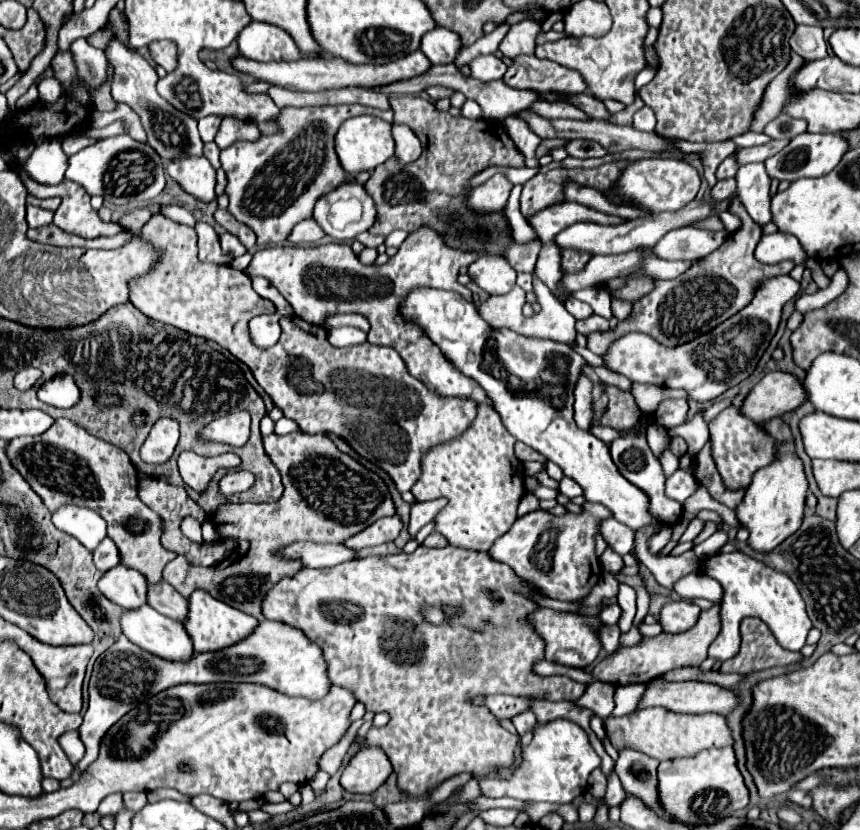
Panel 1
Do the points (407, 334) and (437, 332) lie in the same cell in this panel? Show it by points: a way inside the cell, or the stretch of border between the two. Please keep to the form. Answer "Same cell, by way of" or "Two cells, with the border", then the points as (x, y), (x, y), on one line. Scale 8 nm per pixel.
Two cells, with the border (406, 295), (399, 307), (401, 319), (420, 328), (421, 333), (424, 333), (439, 348), (439, 351), (444, 354), (445, 359), (452, 363), (455, 368)

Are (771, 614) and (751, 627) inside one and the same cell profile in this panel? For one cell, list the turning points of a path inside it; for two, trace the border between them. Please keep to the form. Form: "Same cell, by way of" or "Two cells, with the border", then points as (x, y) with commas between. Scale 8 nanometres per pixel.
Two cells, with the border (722, 662), (731, 660), (740, 651), (740, 626), (742, 620), (747, 617), (756, 617), (764, 621), (782, 648), (796, 652), (800, 651)

